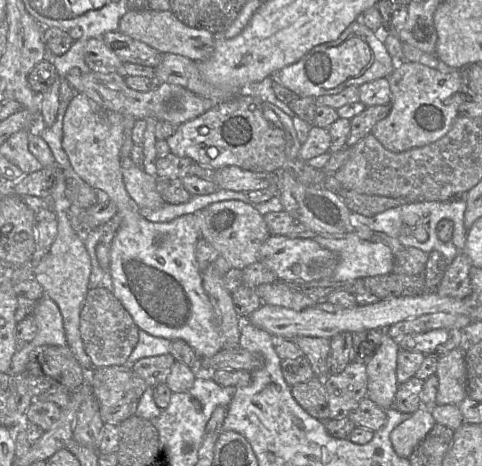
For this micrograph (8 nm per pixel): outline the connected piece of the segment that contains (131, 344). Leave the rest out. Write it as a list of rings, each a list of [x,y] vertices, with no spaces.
[[[108,286],[89,289],[80,312],[80,335],[93,367],[126,365],[139,339],[139,327]]]

